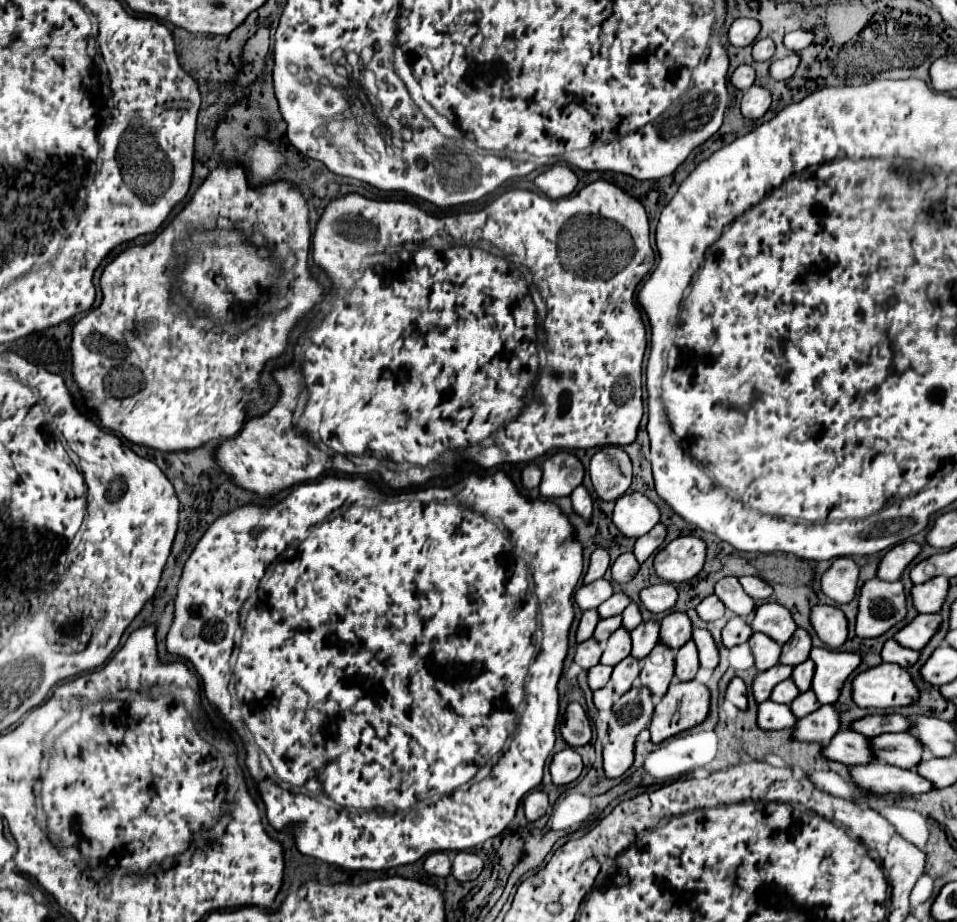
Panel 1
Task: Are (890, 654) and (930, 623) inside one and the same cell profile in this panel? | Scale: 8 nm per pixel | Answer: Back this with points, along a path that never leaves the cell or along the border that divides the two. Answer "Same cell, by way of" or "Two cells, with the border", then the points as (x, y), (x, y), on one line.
Two cells, with the border (894, 638), (901, 645), (904, 645), (909, 649), (914, 649), (921, 652)

